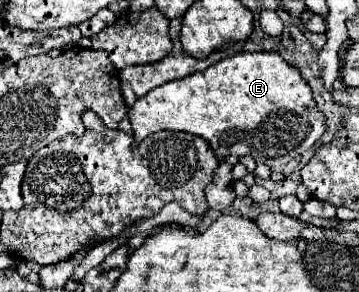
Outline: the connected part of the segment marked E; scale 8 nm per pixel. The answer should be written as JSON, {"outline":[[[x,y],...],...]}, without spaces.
{"outline":[[[235,53],[233,57],[227,57],[209,69],[201,73],[193,73],[189,77],[167,81],[165,85],[155,87],[145,97],[139,97],[129,107],[129,121],[133,127],[135,145],[139,145],[147,135],[157,131],[183,131],[201,135],[209,145],[213,145],[213,151],[217,157],[243,157],[251,155],[255,163],[265,163],[269,167],[281,167],[287,165],[291,159],[299,157],[303,151],[311,149],[315,141],[325,131],[325,117],[317,109],[309,85],[303,81],[299,69],[291,67],[281,59],[279,53]]]}

